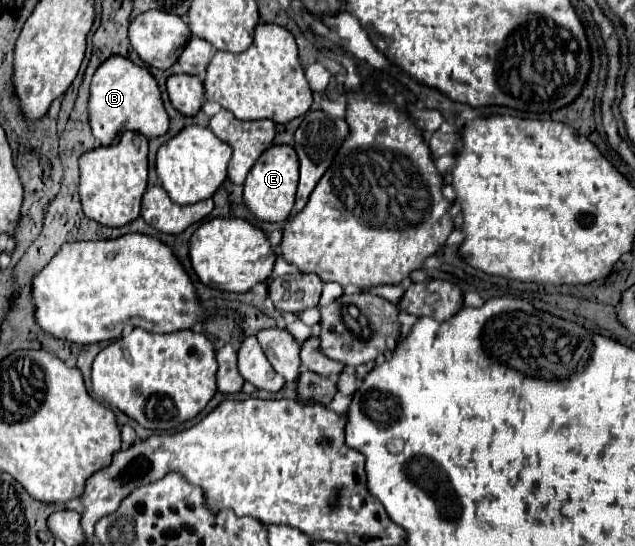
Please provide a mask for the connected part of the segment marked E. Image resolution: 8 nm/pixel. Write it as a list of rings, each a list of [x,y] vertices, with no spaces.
[[[271,145],[269,149],[263,151],[261,159],[251,167],[245,179],[243,203],[257,219],[283,223],[295,205],[297,181],[299,181],[299,159],[295,149],[291,145]]]

